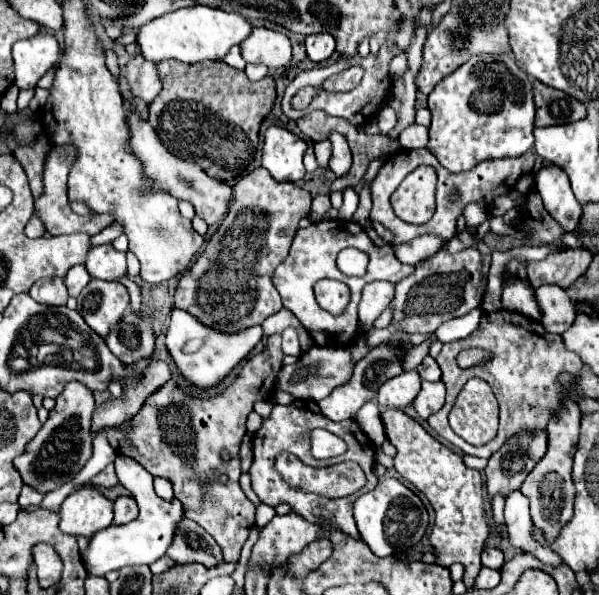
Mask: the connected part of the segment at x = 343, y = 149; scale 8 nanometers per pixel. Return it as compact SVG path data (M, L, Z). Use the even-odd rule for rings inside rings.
M332 132L328 140L332 142L332 158L329 161L329 168L336 176L342 176L350 170L352 165L352 154L348 142L338 132Z

